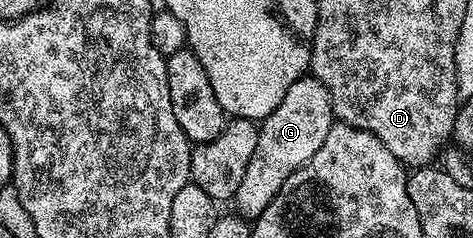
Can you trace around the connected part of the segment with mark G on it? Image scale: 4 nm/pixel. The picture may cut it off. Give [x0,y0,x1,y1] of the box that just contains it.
[235,76,334,220]

